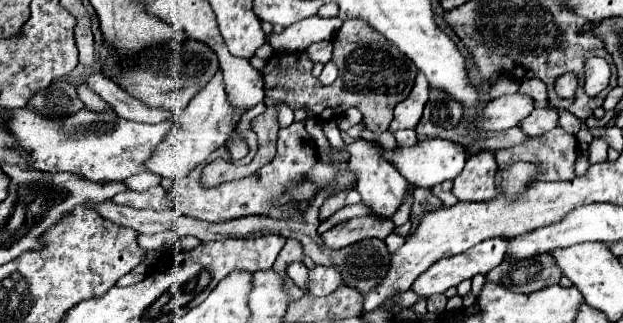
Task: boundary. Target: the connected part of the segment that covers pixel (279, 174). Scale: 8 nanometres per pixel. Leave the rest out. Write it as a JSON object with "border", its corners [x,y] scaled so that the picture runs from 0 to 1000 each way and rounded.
{"border":[[[472,375],[459,399],[449,399],[443,449],[446,449],[446,474],[443,474],[437,505],[424,511],[421,523],[414,523],[411,536],[404,536],[404,542],[398,542],[392,554],[353,567],[350,579],[340,579],[340,585],[327,585],[324,579],[321,548],[324,548],[327,511],[318,511],[305,536],[305,548],[286,560],[283,579],[273,591],[273,622],[276,622],[279,647],[289,653],[292,666],[305,666],[311,678],[324,678],[324,684],[337,684],[337,690],[369,684],[369,678],[395,672],[395,666],[475,672],[494,628],[478,628],[469,647],[453,653],[443,635],[437,635],[437,616],[446,616],[459,585],[465,585],[472,573],[472,560],[491,548],[494,523],[507,505],[507,455],[504,455],[498,418],[488,399],[488,381],[482,381],[482,375]]]}

